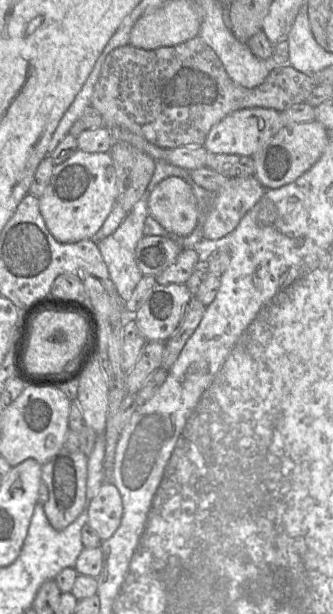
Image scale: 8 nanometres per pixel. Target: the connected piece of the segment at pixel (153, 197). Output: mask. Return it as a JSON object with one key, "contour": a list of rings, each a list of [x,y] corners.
{"contour":[[[184,178],[163,179],[148,195],[149,215],[168,232],[189,236],[199,222],[199,202]]]}

